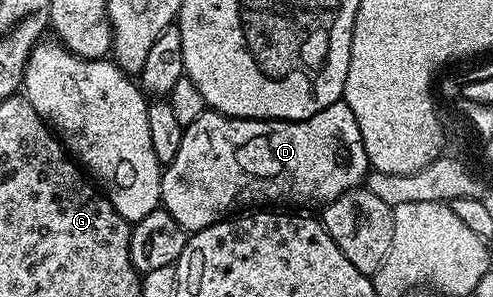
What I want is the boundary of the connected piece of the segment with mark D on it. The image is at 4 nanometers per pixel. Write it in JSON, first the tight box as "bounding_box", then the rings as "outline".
{"bounding_box":[160,101,370,232],"outline":[[[346,101],[328,104],[328,108],[316,112],[316,116],[299,122],[233,118],[206,108],[192,124],[184,127],[175,158],[165,163],[160,206],[169,212],[176,224],[180,224],[180,228],[193,232],[223,221],[243,208],[262,208],[274,204],[270,202],[291,202],[294,208],[302,208],[305,202],[315,202],[318,208],[325,207],[326,203],[336,200],[344,192],[361,187],[370,169],[360,128]]]}

